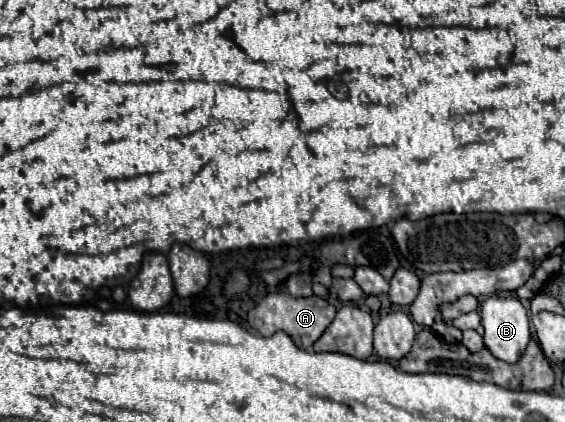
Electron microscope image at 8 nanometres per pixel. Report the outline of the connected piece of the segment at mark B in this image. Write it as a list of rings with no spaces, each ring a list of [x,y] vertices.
[[[488,298],[480,306],[484,344],[504,362],[518,362],[530,342],[526,308],[518,298]]]

